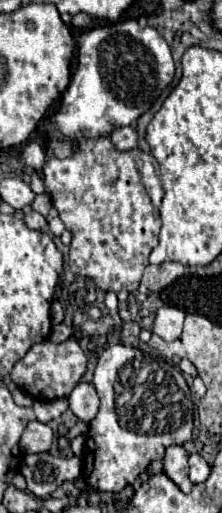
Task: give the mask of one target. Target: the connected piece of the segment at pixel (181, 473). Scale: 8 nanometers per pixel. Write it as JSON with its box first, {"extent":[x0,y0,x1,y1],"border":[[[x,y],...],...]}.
{"extent":[163,445,193,493],"border":[[[179,445],[167,447],[163,455],[163,473],[183,491],[189,493],[193,489],[193,483],[187,477],[189,465],[187,465],[187,451]]]}

